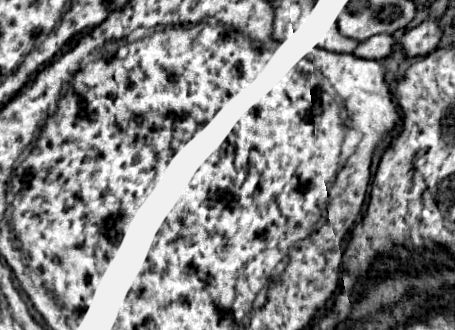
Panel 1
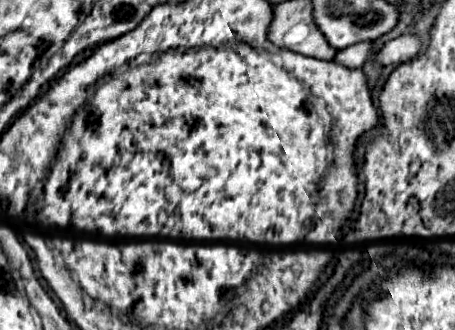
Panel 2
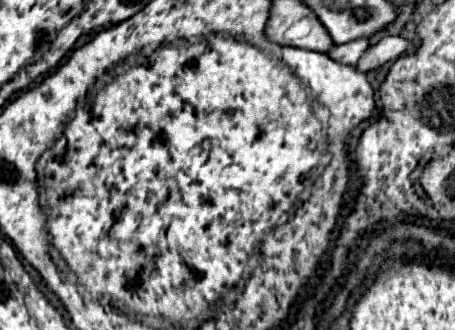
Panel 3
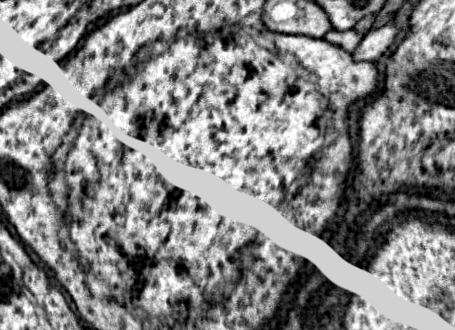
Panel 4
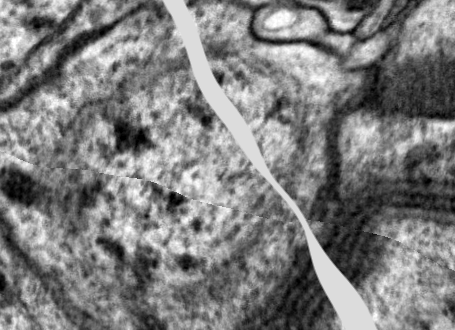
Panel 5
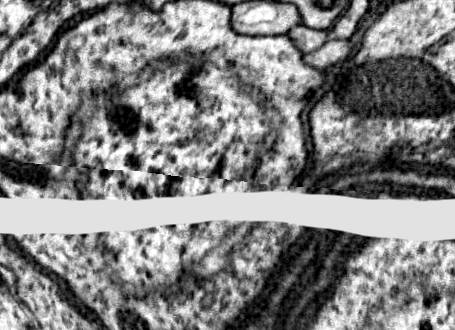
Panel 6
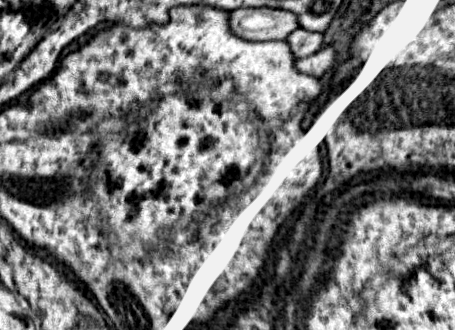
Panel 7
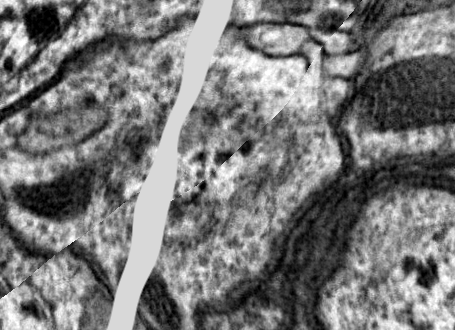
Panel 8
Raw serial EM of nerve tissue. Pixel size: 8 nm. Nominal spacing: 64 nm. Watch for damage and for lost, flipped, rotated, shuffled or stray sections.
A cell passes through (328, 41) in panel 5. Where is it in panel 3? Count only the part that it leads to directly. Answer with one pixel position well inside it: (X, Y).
(349, 53)

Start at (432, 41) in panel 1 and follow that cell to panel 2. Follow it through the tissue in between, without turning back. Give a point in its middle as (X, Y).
(406, 46)

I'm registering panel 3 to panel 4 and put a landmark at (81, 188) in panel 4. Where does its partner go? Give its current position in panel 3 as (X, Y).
(78, 188)

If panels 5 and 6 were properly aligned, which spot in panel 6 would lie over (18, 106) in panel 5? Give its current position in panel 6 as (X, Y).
(6, 88)

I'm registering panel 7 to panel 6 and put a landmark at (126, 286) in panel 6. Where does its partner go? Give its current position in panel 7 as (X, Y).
(116, 267)

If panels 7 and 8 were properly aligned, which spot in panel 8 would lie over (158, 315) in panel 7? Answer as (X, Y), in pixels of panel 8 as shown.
(190, 315)

